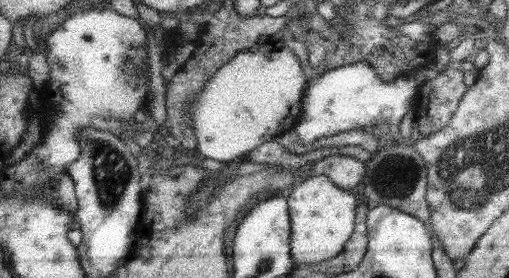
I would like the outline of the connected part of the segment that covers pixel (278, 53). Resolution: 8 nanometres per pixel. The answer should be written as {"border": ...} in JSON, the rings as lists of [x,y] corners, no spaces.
{"border":[[[282,43],[238,51],[190,101],[196,151],[202,158],[226,163],[292,128],[307,81],[298,57]]]}

